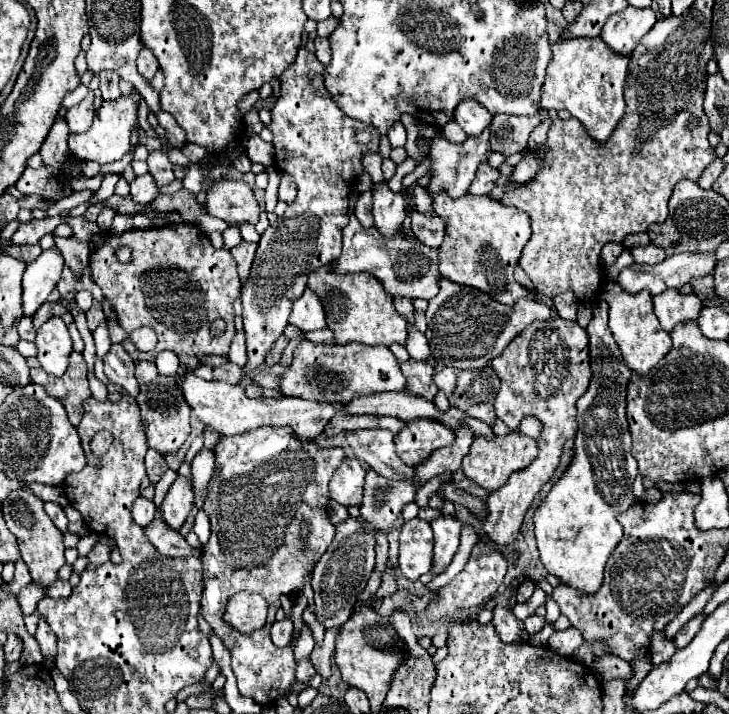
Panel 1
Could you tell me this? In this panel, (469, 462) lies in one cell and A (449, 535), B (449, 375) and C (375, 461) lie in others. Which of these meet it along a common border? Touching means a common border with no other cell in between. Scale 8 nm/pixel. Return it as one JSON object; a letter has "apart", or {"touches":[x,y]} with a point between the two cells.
{"A":"apart","B":{"touches":[504,435]},"C":"apart"}

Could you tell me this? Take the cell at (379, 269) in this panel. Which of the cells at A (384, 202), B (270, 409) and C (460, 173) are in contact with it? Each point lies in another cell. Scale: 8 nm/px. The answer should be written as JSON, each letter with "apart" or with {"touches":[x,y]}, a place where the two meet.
{"A":{"touches":[383,235]},"B":"apart","C":"apart"}

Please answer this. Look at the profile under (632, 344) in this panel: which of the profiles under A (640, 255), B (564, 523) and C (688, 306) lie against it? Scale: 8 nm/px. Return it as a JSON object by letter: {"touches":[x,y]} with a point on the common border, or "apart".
{"A":"apart","B":{"touches":[613,335]},"C":{"touches":[657,318]}}

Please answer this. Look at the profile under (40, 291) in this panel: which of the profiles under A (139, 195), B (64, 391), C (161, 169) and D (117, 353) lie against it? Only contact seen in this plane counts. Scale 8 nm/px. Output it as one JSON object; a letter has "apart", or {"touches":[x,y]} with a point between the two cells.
{"A":"apart","B":"apart","C":"apart","D":"apart"}

